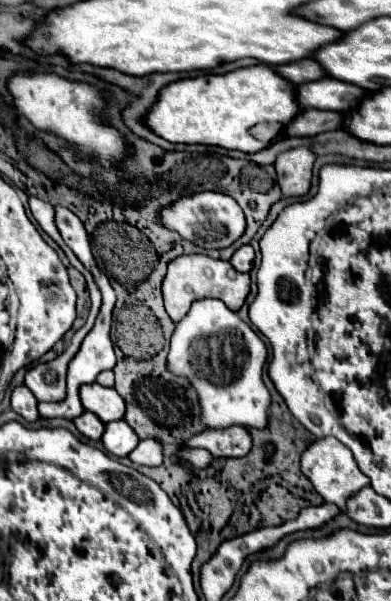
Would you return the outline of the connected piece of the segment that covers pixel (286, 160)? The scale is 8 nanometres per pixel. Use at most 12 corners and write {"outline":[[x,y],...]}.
{"outline":[[309,147],[275,161],[285,197],[309,193],[315,155]]}

